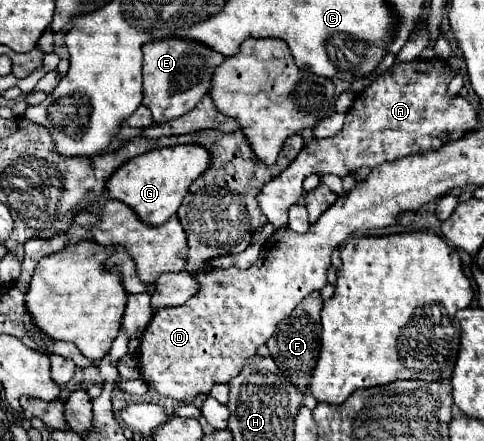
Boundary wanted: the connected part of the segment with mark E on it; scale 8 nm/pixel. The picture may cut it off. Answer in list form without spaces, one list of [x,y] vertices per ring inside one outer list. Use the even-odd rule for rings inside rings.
[[[162,39],[152,45],[144,45],[144,101],[152,111],[154,123],[172,121],[186,111],[192,111],[198,101],[208,93],[212,71],[224,61],[224,57],[202,43],[184,39]]]

